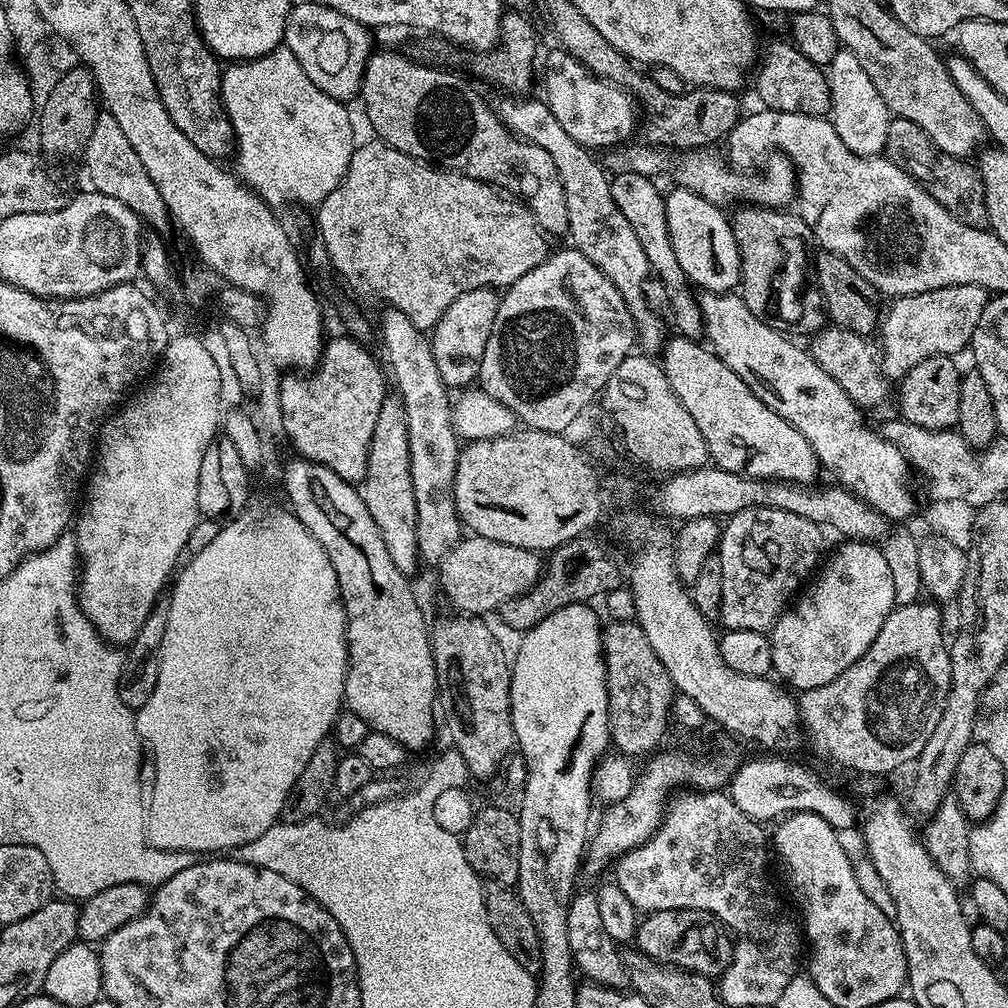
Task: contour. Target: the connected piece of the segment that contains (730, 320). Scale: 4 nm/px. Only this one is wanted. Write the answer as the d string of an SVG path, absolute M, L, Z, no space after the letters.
M713 299L707 305L706 317L708 340L716 347L715 355L727 368L734 370L734 374L738 374L738 378L742 378L742 382L746 382L746 386L750 386L750 390L754 390L754 394L758 394L758 398L762 398L762 402L770 406L770 410L782 414L782 418L786 418L786 422L790 422L790 426L794 426L794 430L798 430L798 434L802 434L802 438L810 442L812 449L820 455L828 468L833 481L853 492L859 500L865 500L890 522L904 519L907 521L917 515L916 496L908 485L910 465L907 458L896 444L892 444L876 428L872 429L864 421L865 413L860 405L853 402L850 394L842 390L836 372L829 365L827 368L818 357L811 356L804 349L807 347L803 343L754 318L754 314L746 310L743 299Z

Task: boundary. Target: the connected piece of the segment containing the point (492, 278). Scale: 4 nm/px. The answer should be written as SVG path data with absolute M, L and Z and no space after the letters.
M379 138L366 141L361 148L360 145L353 147L350 166L346 166L346 174L342 174L338 186L327 197L326 203L328 205L323 205L322 211L331 251L341 261L357 260L366 271L373 272L384 283L383 291L391 297L393 304L417 322L435 320L436 316L442 314L442 310L446 310L446 306L450 306L450 302L454 302L454 298L462 298L475 292L499 294L506 286L510 286L510 282L514 282L514 278L522 278L522 274L530 270L538 270L546 262L550 262L554 255L552 244L548 241L543 226L540 225L541 217L529 200L522 199L518 193L503 184L495 184L486 178L478 178L474 174L466 174L453 168L428 168Z

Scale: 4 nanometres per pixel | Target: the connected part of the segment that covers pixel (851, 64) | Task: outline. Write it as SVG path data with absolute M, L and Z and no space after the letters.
M845 47L838 50L838 58L830 72L834 86L834 131L836 137L850 150L859 156L879 156L886 146L886 134L890 134L890 122L894 119L886 102L882 102L882 94L874 87L874 82L862 70L858 58Z

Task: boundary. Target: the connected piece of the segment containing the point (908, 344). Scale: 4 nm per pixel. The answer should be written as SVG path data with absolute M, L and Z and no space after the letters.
M955 284L954 286L946 286L945 288L939 288L938 290L930 290L929 292L923 292L922 294L914 294L913 296L897 296L891 301L892 309L886 312L886 315L882 320L882 332L884 328L884 348L882 344L882 371L889 381L896 382L904 377L908 371L914 366L918 366L918 362L922 362L926 358L931 356L950 356L955 357L956 352L960 352L969 347L972 342L972 335L974 330L978 326L978 318L982 318L982 310L987 306L990 299L990 293L988 289L982 286L974 286L973 284Z

